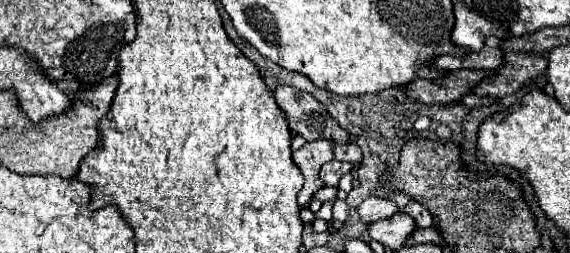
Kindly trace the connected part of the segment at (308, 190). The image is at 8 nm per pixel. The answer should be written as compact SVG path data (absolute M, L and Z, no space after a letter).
M329 140L307 142L303 148L293 152L293 162L299 166L299 170L305 176L305 186L299 192L301 206L305 206L311 200L311 196L321 188L319 168L329 160L333 160L333 148L331 148Z

